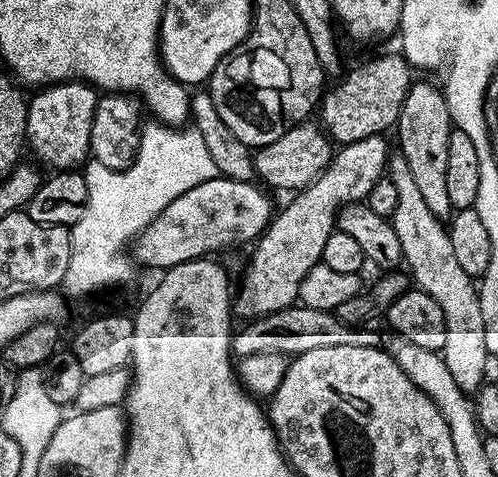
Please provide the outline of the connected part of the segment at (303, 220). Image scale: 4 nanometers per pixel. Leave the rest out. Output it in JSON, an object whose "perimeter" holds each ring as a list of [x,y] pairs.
{"perimeter":[[[383,136],[358,139],[349,145],[339,146],[333,152],[332,162],[309,185],[295,194],[284,210],[277,212],[268,222],[268,228],[255,242],[256,250],[248,261],[240,294],[234,297],[237,318],[264,317],[274,311],[297,304],[300,284],[310,267],[321,264],[322,247],[336,229],[336,215],[343,205],[360,203],[367,198],[370,187],[385,176],[390,148]]]}

